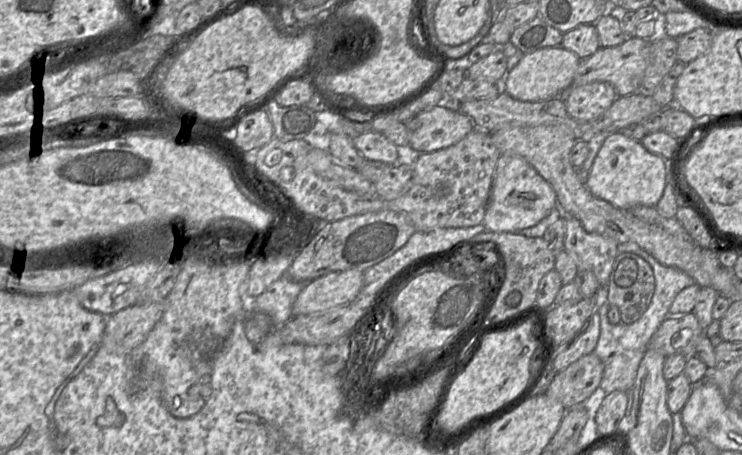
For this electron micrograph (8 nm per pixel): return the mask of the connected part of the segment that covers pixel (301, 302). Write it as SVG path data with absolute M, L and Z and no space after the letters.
M334 271L305 284L292 307L292 317L325 311L345 305L357 296L363 285L363 271Z

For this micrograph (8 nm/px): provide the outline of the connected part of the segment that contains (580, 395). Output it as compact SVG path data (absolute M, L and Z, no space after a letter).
M592 352L558 372L545 394L561 402L565 409L572 408L594 393L603 373L603 362Z

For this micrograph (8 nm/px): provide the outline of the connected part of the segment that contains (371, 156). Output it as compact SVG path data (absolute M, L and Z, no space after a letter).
M366 131L354 137L352 142L367 160L381 161L393 166L405 157L404 151L390 142L383 133Z

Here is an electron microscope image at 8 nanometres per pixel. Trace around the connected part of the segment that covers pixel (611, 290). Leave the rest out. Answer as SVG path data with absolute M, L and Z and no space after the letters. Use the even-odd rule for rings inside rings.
M619 253L609 276L607 302L620 310L621 323L637 321L649 307L654 290L650 265L634 253Z

